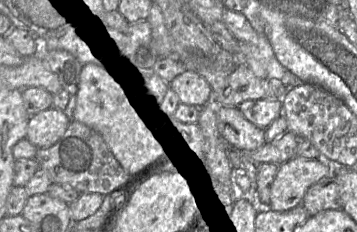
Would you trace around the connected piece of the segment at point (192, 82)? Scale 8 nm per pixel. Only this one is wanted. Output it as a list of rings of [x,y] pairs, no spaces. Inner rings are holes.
[[[185,69],[171,81],[182,103],[205,106],[213,100],[210,84],[197,72]]]

